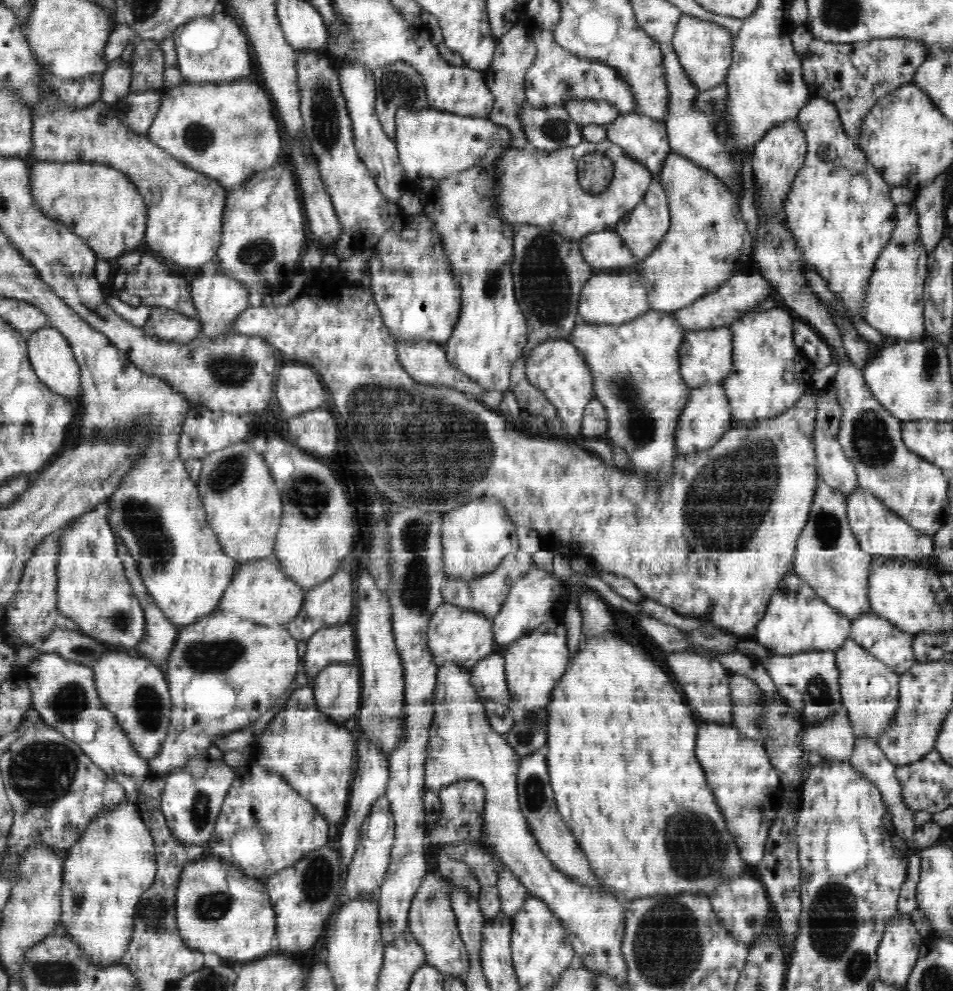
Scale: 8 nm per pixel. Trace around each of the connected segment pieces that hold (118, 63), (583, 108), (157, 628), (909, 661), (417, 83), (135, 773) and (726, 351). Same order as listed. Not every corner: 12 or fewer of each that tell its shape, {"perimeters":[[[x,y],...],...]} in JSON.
{"perimeters":[[[112,61],[102,75],[100,101],[113,105],[129,93],[131,63]],[[608,101],[560,104],[579,125],[607,126],[620,116]],[[115,536],[118,557],[144,609],[144,638],[127,652],[167,670],[179,626],[156,605],[138,561]],[[877,614],[849,636],[899,675],[917,662],[914,635]],[[403,60],[371,71],[376,114],[394,140],[398,108],[429,106],[423,78]],[[90,667],[26,668],[32,706],[136,803],[153,775]],[[726,327],[685,332],[680,373],[690,388],[732,370]]]}

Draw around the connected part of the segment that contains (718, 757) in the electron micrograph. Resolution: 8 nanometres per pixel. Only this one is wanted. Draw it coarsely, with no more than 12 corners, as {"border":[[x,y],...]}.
{"border":[[704,722],[696,756],[742,861],[766,855],[782,788],[760,741]]}

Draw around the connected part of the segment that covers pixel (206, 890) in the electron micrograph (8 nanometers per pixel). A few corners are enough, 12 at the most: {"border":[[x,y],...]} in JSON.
{"border":[[226,860],[184,867],[186,947],[231,965],[274,948],[265,883]]}

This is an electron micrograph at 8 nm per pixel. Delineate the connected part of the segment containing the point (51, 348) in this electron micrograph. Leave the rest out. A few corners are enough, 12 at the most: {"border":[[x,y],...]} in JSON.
{"border":[[28,334],[31,366],[51,392],[76,400],[81,373],[68,339]]}

